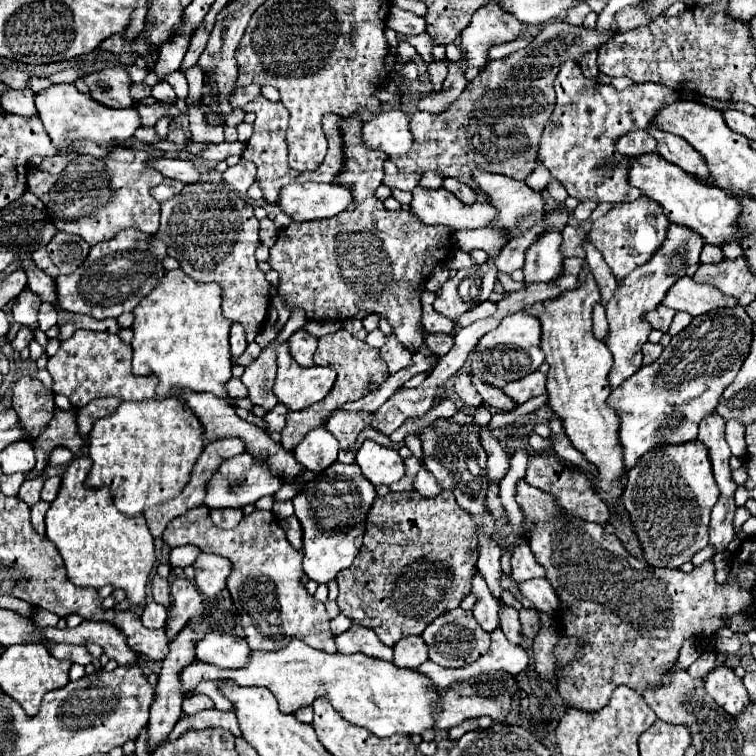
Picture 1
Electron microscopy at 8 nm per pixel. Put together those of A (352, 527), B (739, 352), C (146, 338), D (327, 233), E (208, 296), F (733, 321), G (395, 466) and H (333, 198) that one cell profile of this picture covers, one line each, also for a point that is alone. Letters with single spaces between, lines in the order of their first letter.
A
B F
C E
D
G
H

